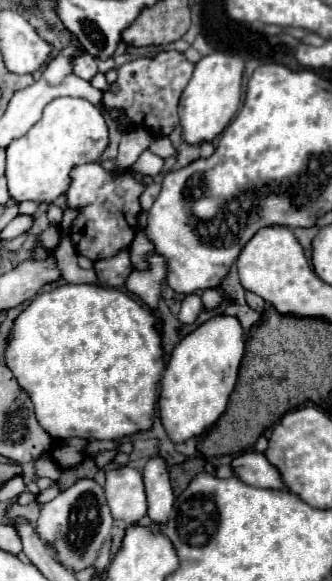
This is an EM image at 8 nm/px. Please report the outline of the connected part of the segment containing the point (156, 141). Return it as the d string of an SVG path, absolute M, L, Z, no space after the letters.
M154 137L152 143L150 143L150 151L154 155L158 155L158 157L170 157L170 155L174 155L174 149L172 149L168 137Z

